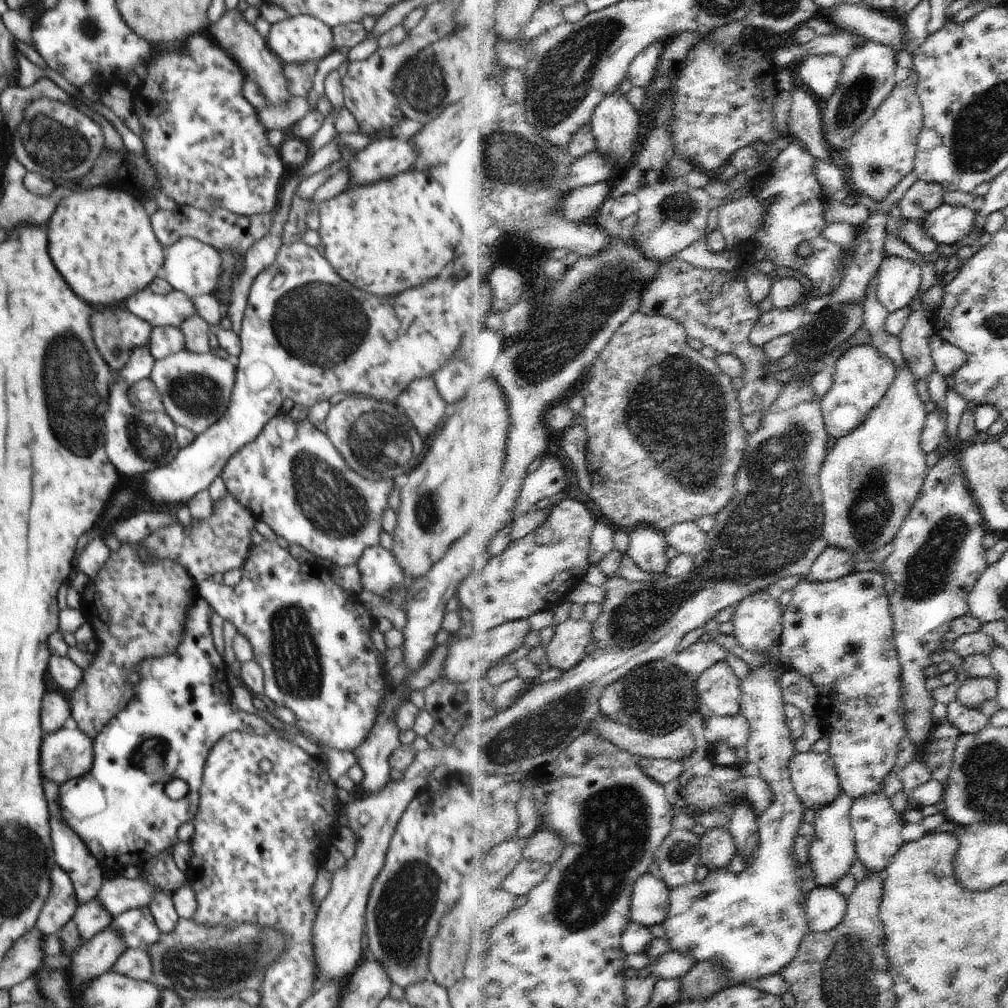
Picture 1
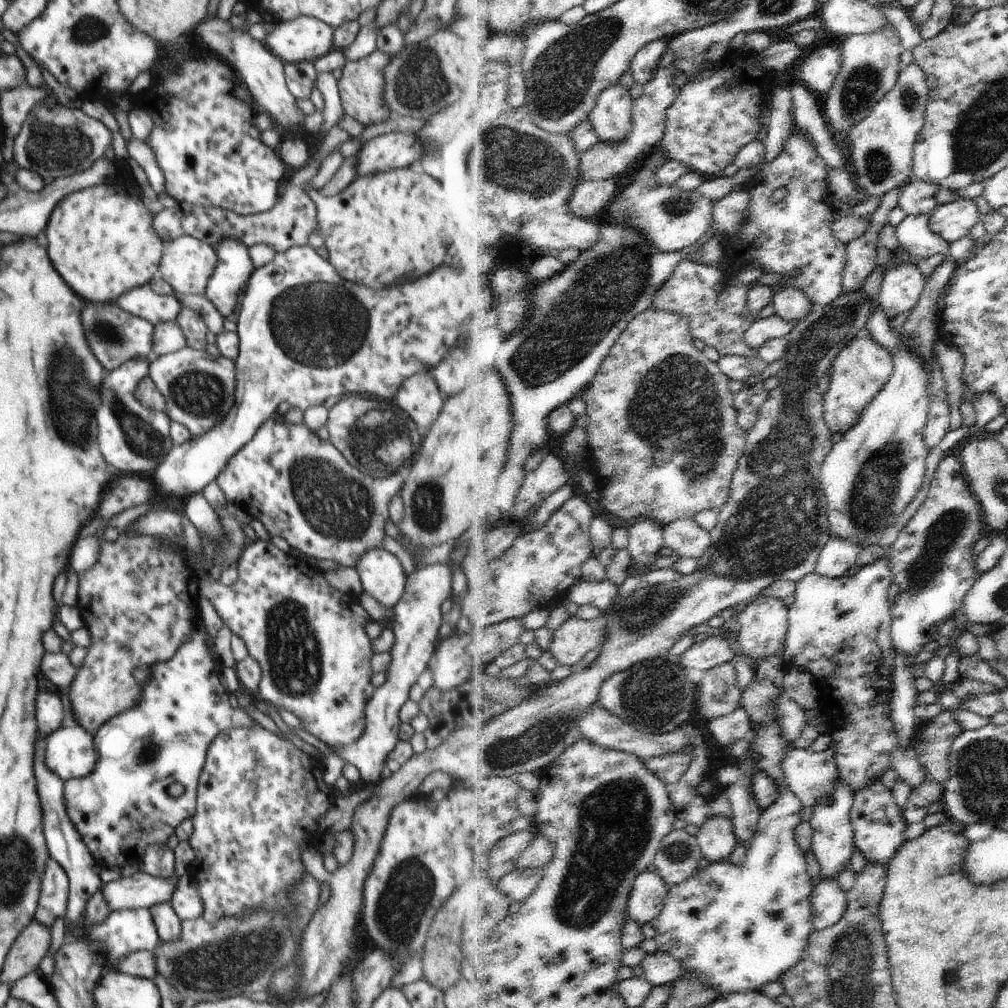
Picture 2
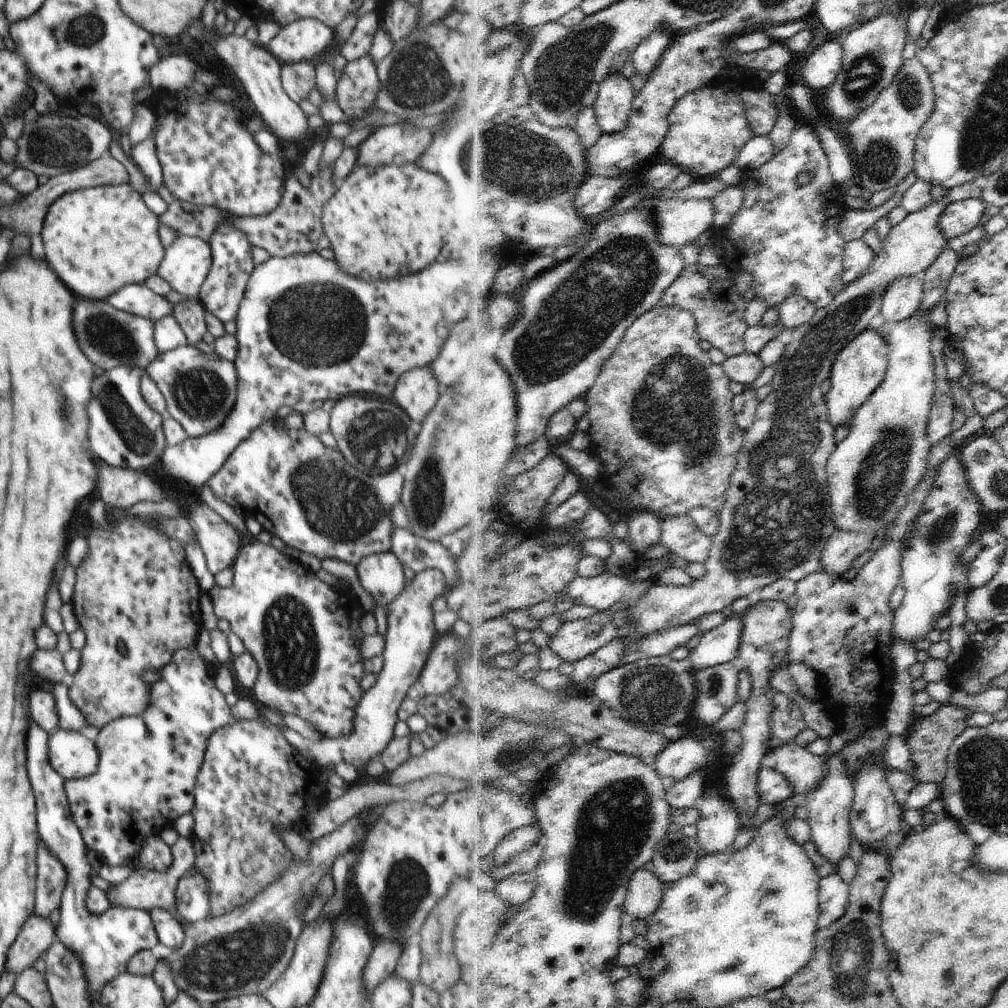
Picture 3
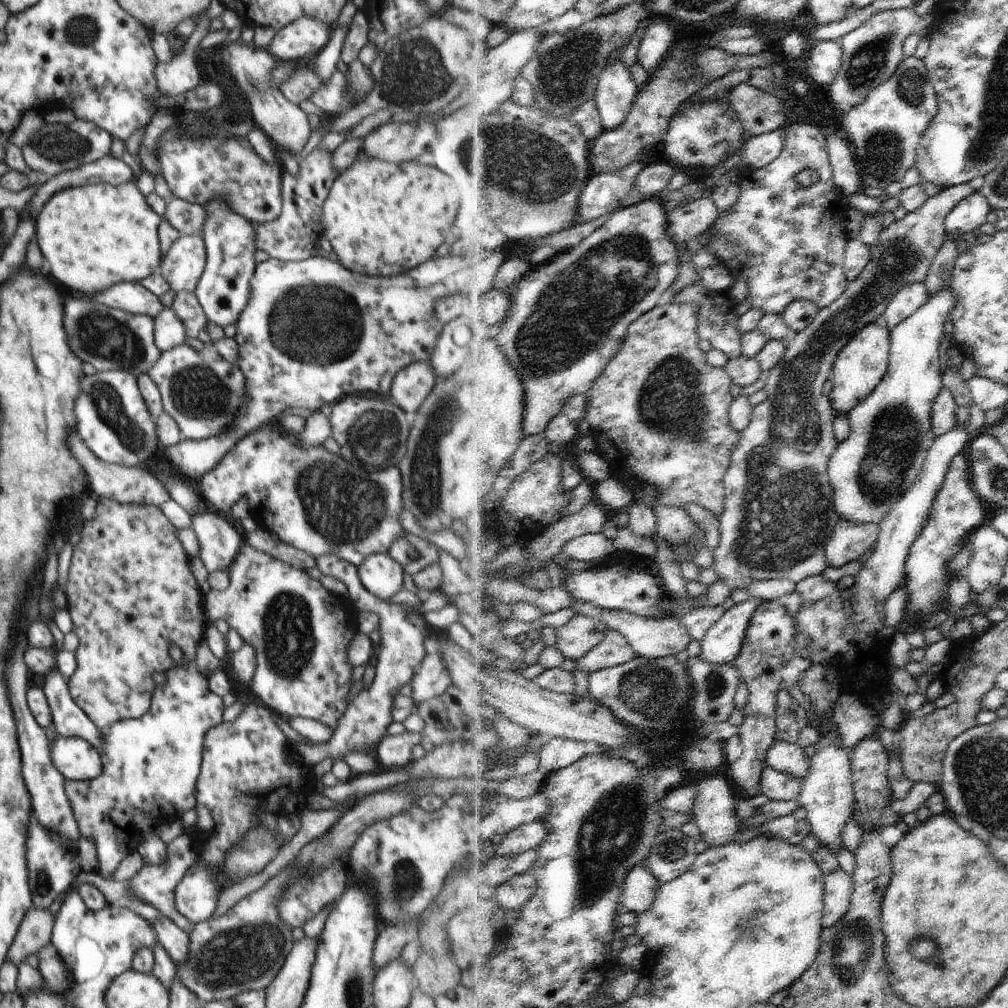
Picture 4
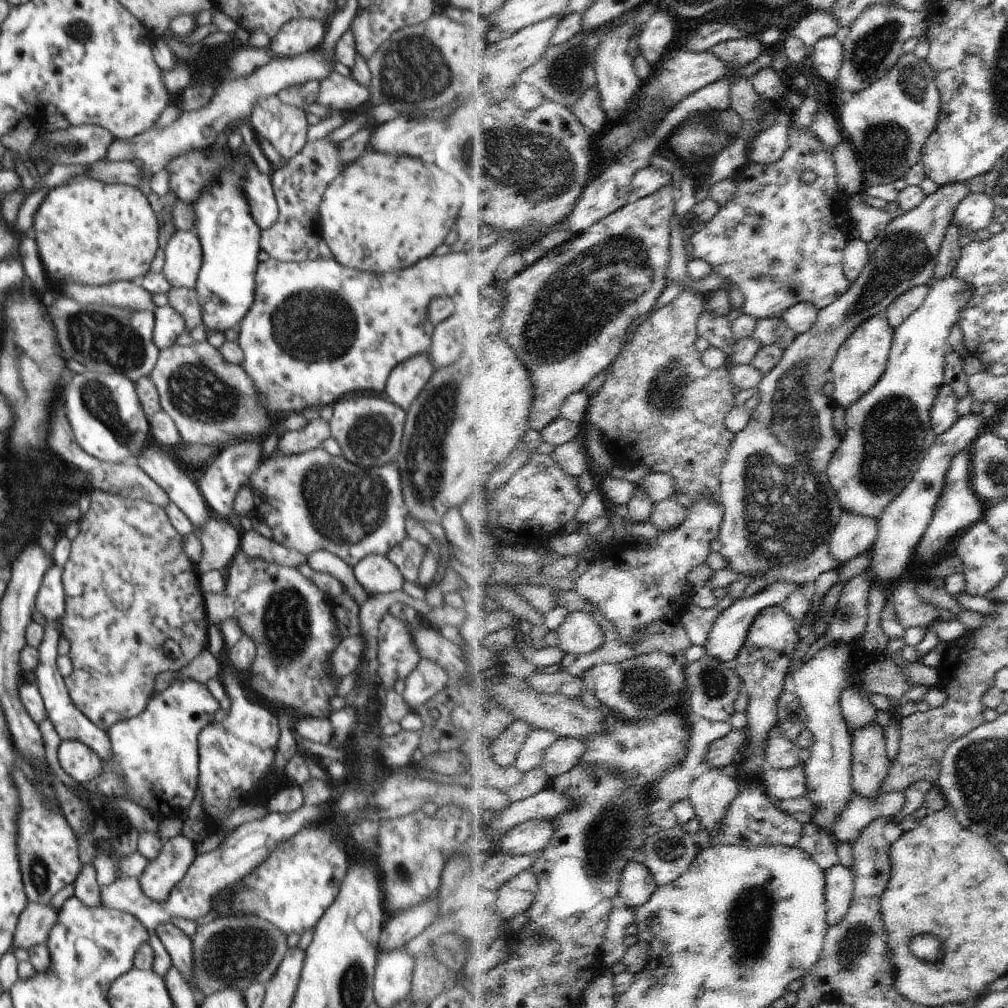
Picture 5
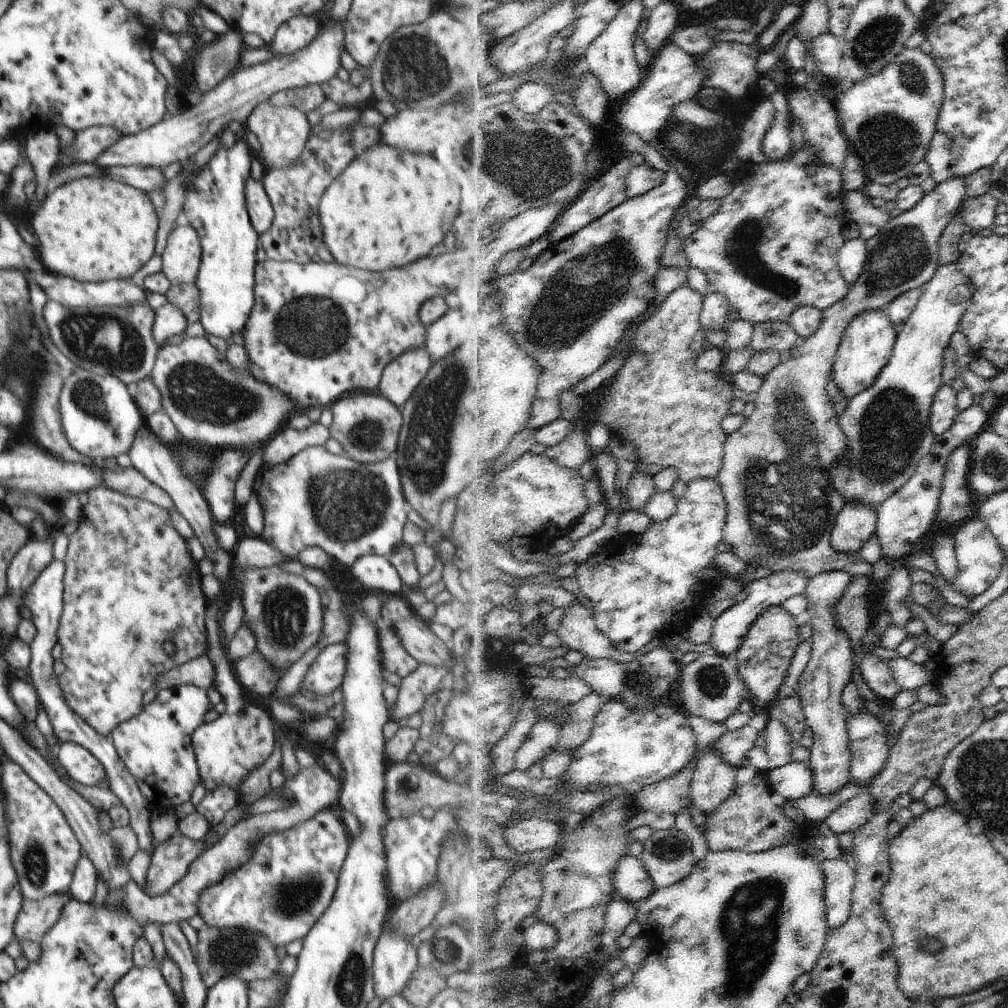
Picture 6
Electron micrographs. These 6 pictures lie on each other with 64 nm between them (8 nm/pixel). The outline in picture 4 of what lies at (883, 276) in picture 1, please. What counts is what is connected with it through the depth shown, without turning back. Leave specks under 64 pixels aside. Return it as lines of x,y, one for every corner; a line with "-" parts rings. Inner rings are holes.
908,283
895,294
884,316
890,328
895,328
910,318
929,299
927,286
923,283

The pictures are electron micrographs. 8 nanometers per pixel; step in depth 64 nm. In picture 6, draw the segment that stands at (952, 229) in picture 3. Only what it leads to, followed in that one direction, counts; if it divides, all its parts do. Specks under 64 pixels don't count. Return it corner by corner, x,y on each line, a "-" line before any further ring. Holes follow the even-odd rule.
989,192
982,196
968,199
963,202
959,210
959,216
964,219
968,230
984,230
984,228
993,227
996,214
996,206
999,200
996,200

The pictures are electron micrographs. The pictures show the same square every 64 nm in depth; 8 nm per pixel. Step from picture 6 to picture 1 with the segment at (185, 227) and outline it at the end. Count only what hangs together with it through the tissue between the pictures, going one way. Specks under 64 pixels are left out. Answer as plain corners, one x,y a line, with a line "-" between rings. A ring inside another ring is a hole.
182,237
168,247
161,274
173,286
174,290
182,291
189,297
213,294
219,285
222,266
221,252
213,246
203,243
194,237

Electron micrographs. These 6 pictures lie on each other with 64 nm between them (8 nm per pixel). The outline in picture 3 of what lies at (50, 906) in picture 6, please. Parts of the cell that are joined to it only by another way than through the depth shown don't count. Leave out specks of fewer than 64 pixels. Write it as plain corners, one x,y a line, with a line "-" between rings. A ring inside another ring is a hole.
30,915
7,952
6,972
19,975
23,970
33,967
34,962
46,954
55,939
55,926
49,918

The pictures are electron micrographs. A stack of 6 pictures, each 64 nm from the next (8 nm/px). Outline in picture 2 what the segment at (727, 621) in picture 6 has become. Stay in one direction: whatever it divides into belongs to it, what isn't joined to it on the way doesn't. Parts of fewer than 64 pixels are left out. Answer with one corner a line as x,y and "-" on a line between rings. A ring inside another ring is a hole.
736,631
728,632
728,640
710,637
705,642
691,645
678,660
686,668
699,668
706,672
718,665
729,663
736,658
736,652
729,641
730,635
737,636

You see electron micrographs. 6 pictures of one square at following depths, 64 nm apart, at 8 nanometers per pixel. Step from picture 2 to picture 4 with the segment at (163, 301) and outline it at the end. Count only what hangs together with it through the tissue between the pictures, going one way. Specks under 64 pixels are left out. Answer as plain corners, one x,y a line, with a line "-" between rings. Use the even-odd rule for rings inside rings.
140,282
118,283
102,293
88,295
88,298
94,299
106,307
114,307
137,315
148,315
153,319
165,307
159,297
144,288

